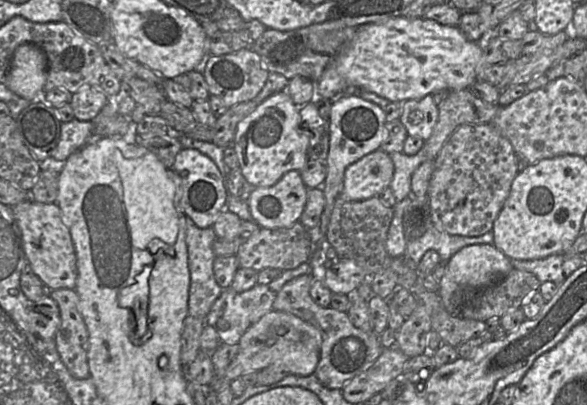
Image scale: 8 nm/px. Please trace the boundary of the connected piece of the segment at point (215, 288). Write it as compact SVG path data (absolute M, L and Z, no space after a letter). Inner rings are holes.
M186 216L186 244L190 273L188 315L204 320L223 291L213 272L216 256L212 244L216 238L212 227L201 229Z

